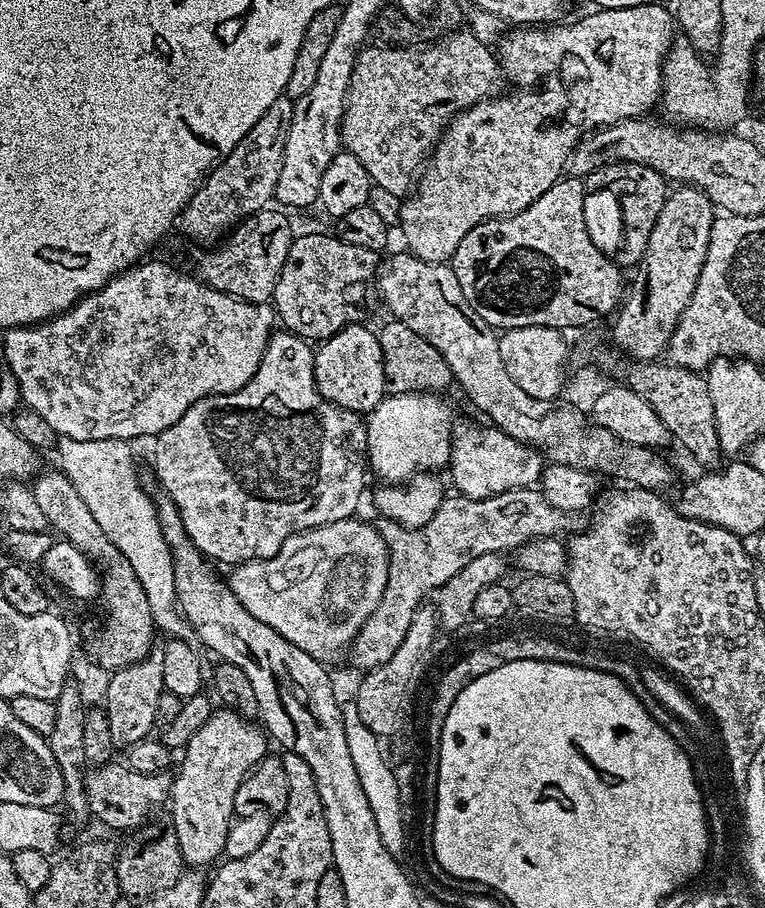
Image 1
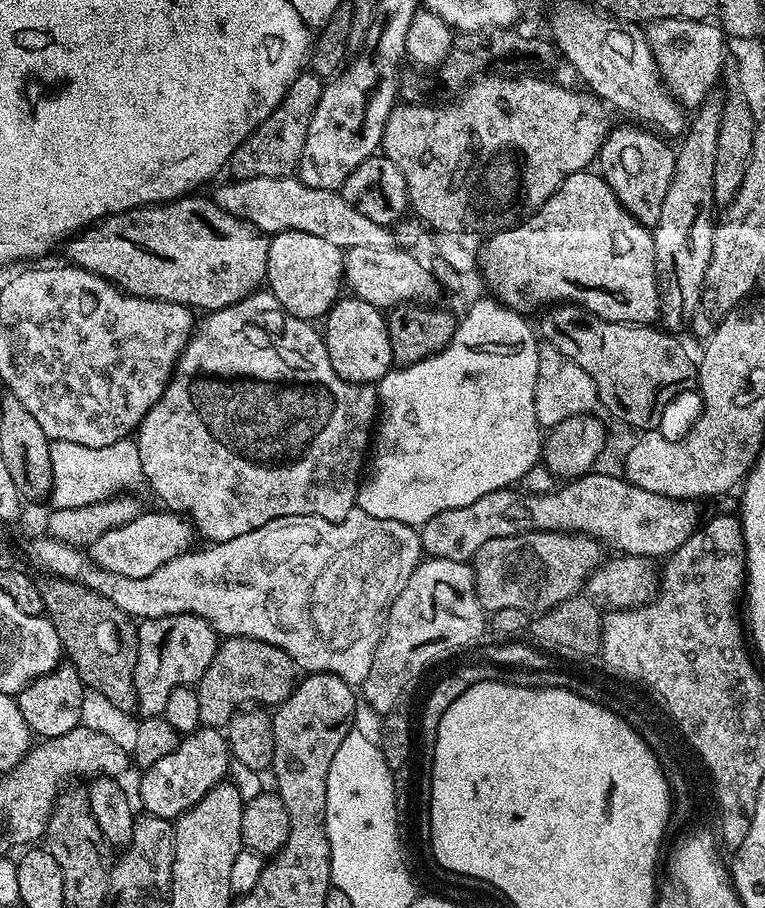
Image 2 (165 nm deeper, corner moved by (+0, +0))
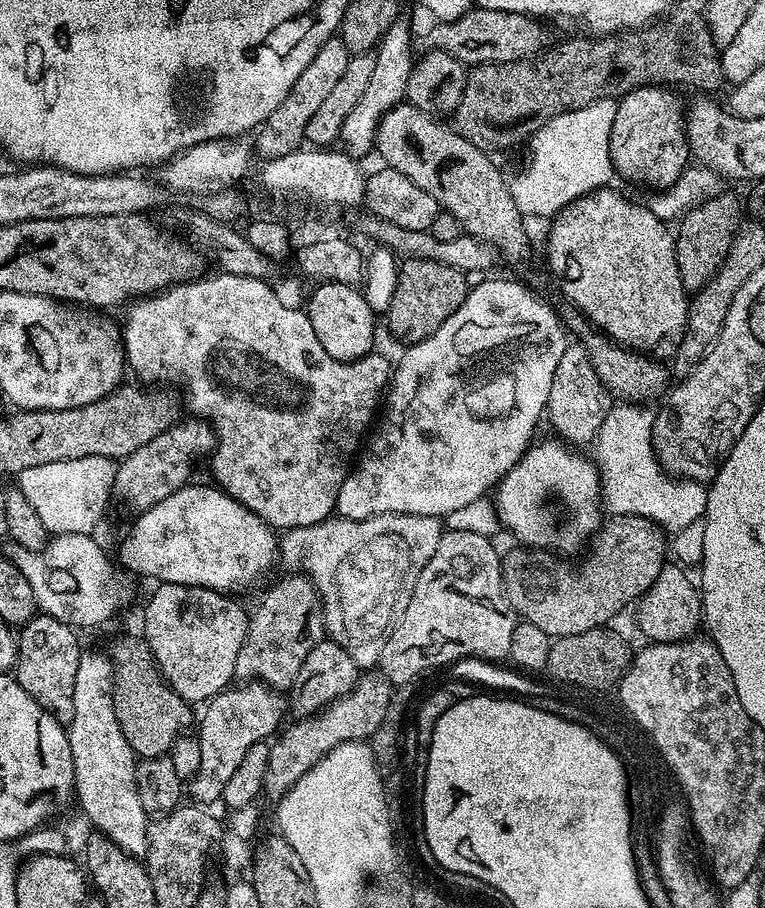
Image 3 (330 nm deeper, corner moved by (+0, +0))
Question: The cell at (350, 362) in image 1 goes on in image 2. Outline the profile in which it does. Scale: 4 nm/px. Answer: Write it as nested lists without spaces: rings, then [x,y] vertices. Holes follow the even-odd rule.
[[[349,295],[347,299],[338,299],[322,324],[325,328],[322,332],[324,345],[330,354],[330,366],[334,366],[343,380],[352,384],[375,385],[394,367],[388,322],[385,313],[370,302],[359,300],[354,295]]]

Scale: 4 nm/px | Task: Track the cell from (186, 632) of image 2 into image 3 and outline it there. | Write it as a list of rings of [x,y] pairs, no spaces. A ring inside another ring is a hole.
[[[160,584],[144,608],[142,635],[160,667],[160,675],[189,702],[207,702],[233,683],[238,650],[247,640],[249,613],[214,588]]]

